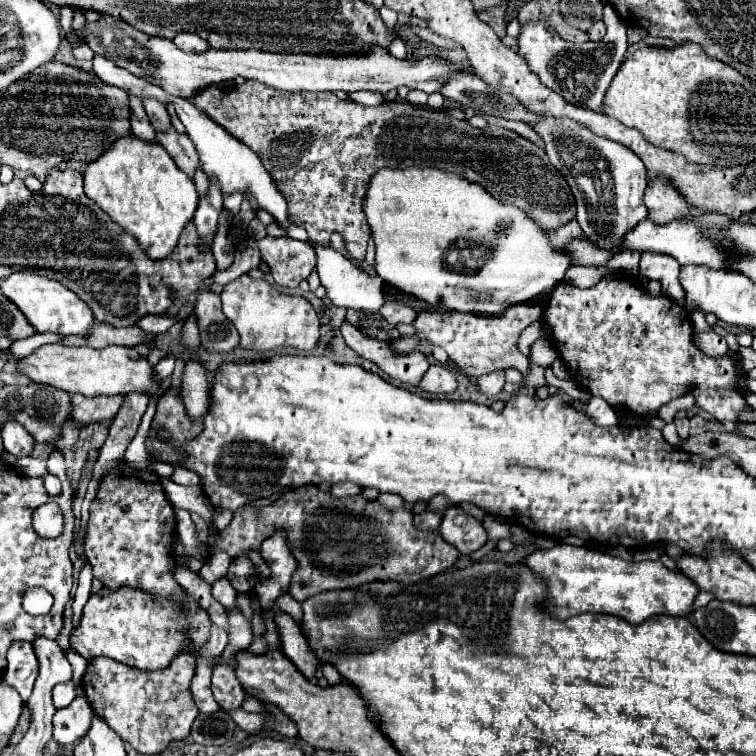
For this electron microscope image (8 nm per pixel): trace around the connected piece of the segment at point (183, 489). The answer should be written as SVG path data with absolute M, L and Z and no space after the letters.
M162 477L160 483L164 485L164 493L168 493L168 501L172 501L174 507L182 507L186 511L196 511L196 513L200 513L200 517L204 521L210 521L214 511L212 511L212 505L208 503L206 495L202 493L200 485L198 487L196 485L190 485L190 487L176 485L166 477Z

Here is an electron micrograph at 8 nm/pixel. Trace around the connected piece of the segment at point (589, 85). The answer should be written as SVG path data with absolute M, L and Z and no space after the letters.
M610 3L604 5L604 19L608 33L604 35L602 41L592 43L570 43L564 41L556 29L546 23L546 21L528 21L520 27L520 35L516 39L516 53L520 53L520 57L524 57L524 61L528 61L528 67L540 77L542 85L550 87L552 91L560 93L566 101L598 111L598 107L602 105L604 93L612 81L612 77L616 75L622 57L628 49L626 43L626 25L620 21L618 13L614 11L614 7Z

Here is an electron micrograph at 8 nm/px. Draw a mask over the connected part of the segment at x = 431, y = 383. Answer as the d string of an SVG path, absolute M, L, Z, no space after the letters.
M432 365L418 387L422 391L428 391L428 393L436 393L436 395L446 393L448 395L448 393L454 393L458 389L458 381L456 381L456 375L448 367Z

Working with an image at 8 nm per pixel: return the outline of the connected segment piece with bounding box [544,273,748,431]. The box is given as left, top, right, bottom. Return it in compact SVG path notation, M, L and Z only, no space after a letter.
M616 273L606 275L592 289L578 289L570 283L556 285L550 303L544 311L546 327L552 331L552 343L556 345L560 357L568 365L572 377L584 389L590 389L594 397L602 397L606 403L620 407L626 405L638 415L654 415L668 401L682 397L684 393L694 393L696 405L706 413L716 417L716 421L726 431L738 431L738 415L748 409L742 393L736 391L736 365L730 357L708 357L692 343L692 323L688 311L666 295L652 297L632 279L620 277Z

